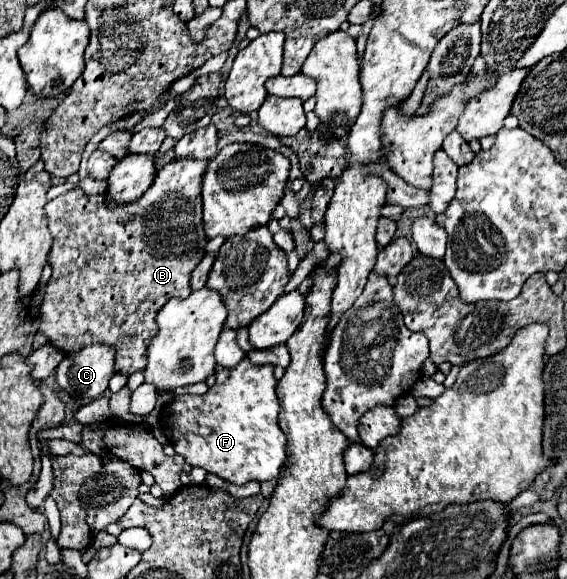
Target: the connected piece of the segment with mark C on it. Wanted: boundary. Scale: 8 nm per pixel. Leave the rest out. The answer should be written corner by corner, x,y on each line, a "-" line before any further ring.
93,344
71,358
63,358
57,366
59,386
73,396
99,398
107,390
109,378
115,374
113,356
113,348

